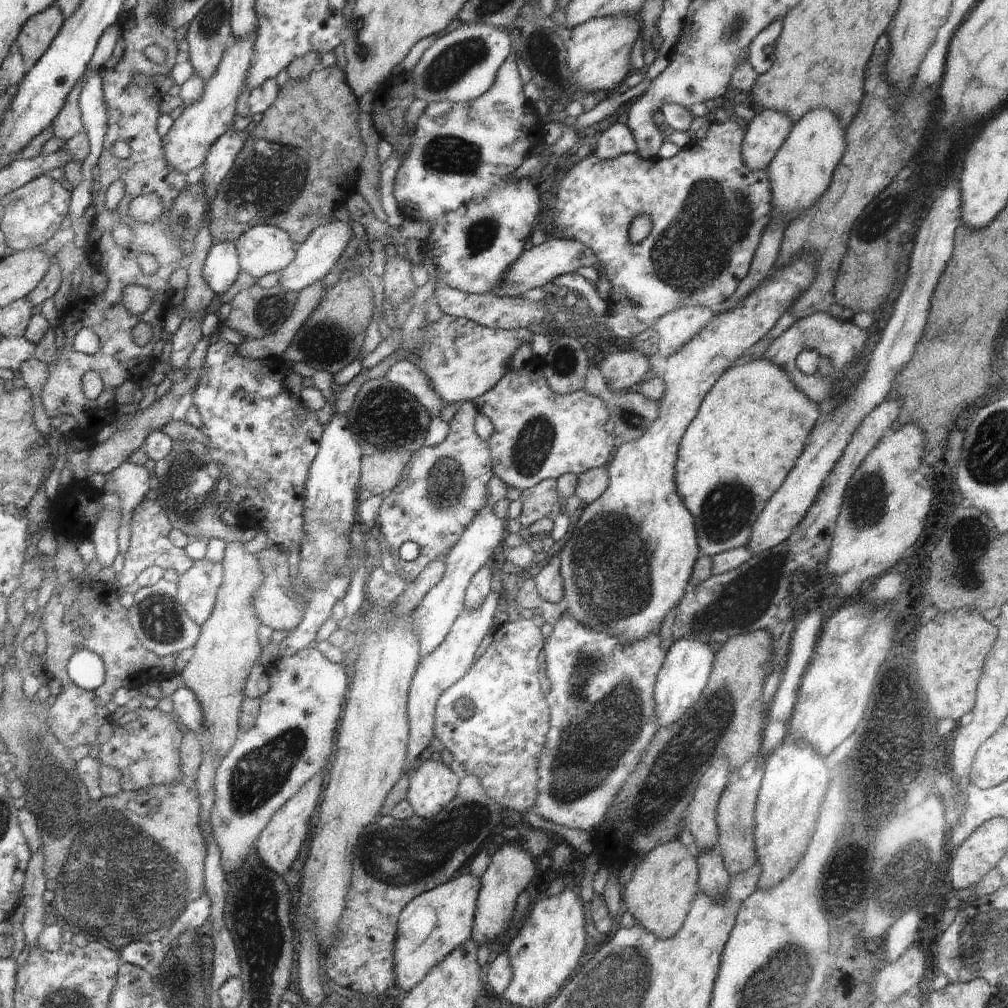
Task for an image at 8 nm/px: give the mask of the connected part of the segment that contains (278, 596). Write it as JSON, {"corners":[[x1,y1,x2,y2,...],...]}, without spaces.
{"corners":[[262,582,254,596,252,608,261,625,273,631,296,629,306,611,305,601,291,600,284,594,282,587,270,586]]}

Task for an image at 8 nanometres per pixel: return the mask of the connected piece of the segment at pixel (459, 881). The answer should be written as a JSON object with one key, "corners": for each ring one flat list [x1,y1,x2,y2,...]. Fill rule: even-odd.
{"corners":[[464,869,449,882,420,894,404,906,398,918,393,953,394,981,400,992,411,992,452,950,471,939,480,886,480,878]]}

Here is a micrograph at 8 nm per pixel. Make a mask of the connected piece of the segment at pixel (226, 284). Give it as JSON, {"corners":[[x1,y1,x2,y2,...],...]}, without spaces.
{"corners":[[215,243,206,256,203,274,208,287,221,296,237,280,241,271,239,255,234,243]]}

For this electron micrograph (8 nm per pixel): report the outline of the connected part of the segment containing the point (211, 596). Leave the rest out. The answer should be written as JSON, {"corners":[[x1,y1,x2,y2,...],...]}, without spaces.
{"corners":[[205,559,194,561,192,568,188,568,179,576,176,583,177,600,196,624,201,626,208,620,214,609,216,592,222,582,224,582,222,564]]}

